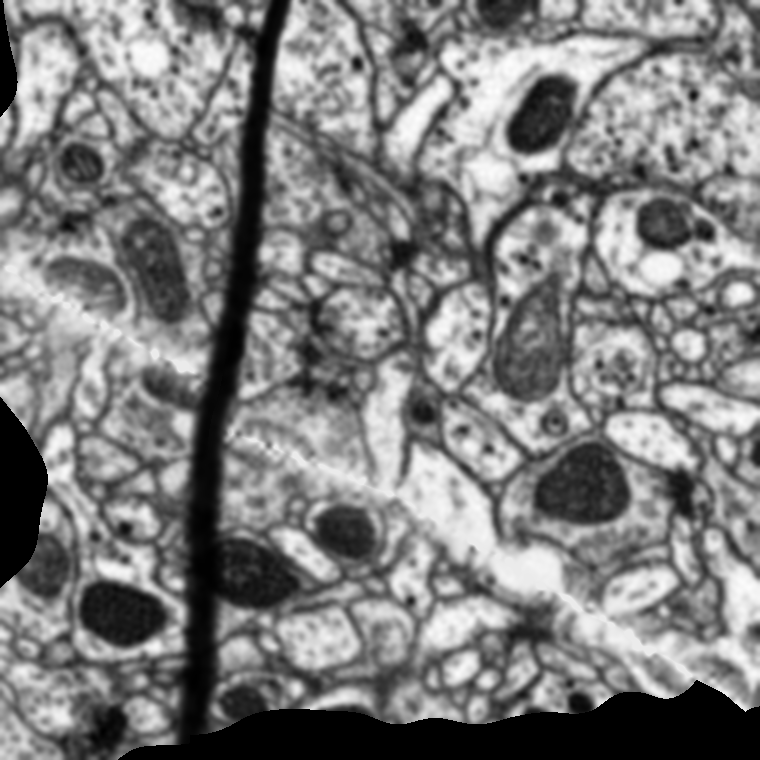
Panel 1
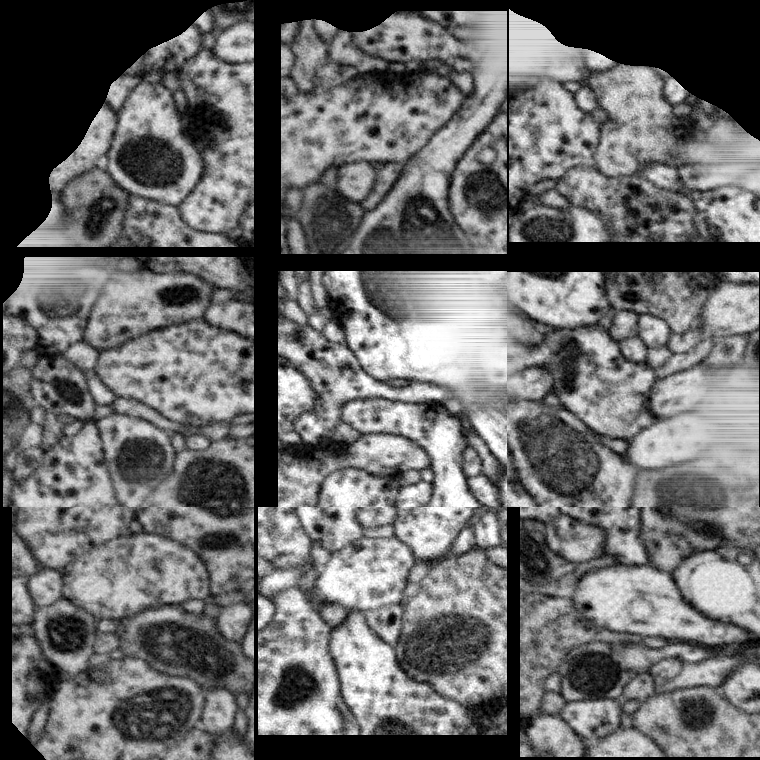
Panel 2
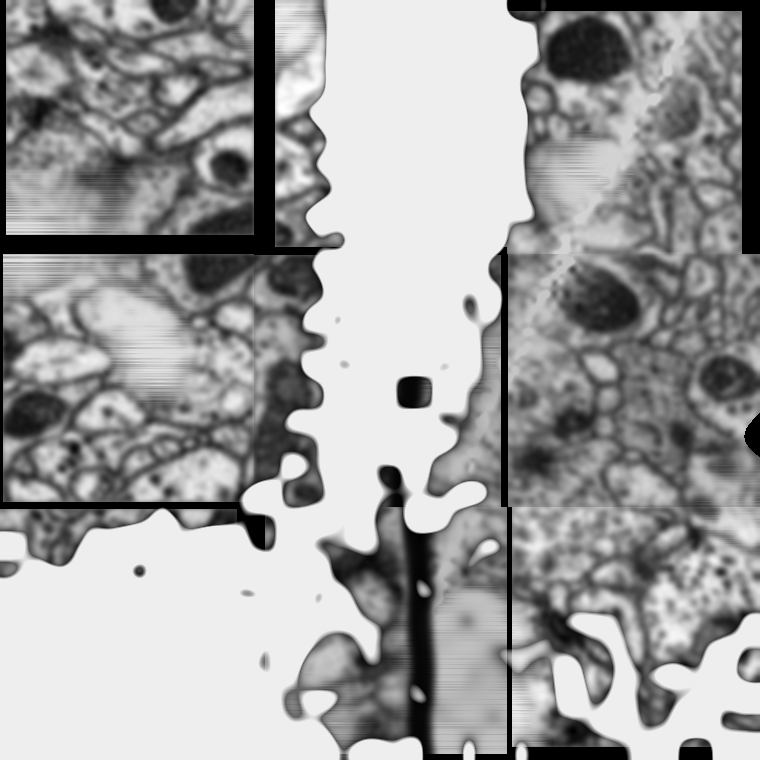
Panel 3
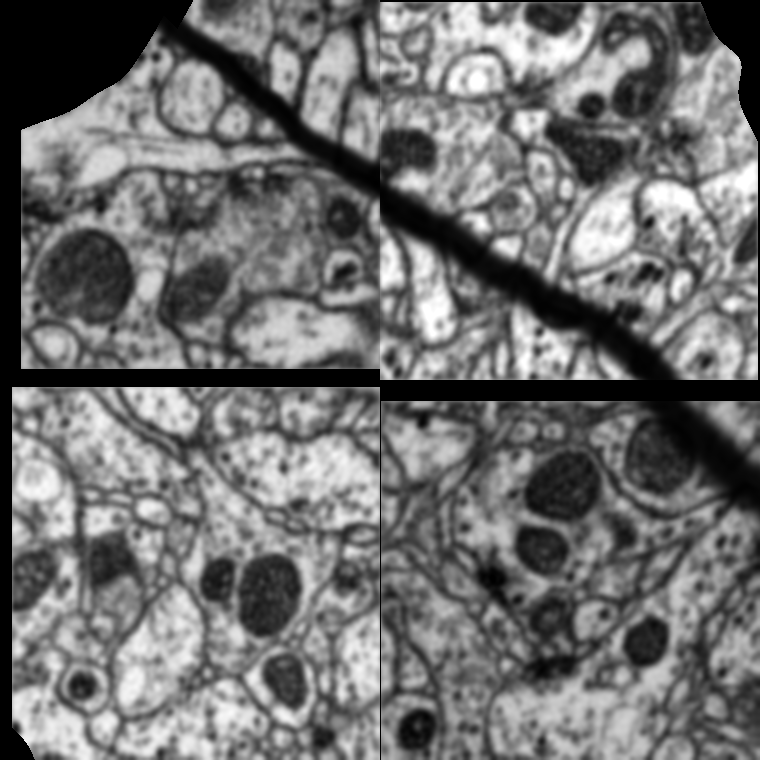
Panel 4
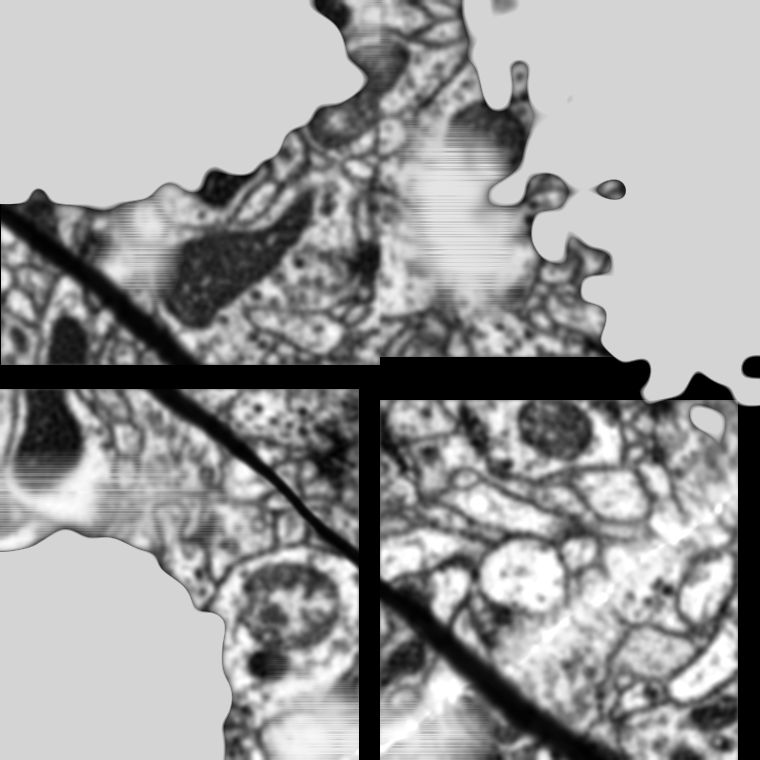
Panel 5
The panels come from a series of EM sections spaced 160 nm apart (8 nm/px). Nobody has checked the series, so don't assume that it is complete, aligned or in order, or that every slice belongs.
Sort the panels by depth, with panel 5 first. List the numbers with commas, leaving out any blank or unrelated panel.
5, 4, 2, 1, 3

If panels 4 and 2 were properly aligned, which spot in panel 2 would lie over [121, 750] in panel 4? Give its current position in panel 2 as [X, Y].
[26, 563]

